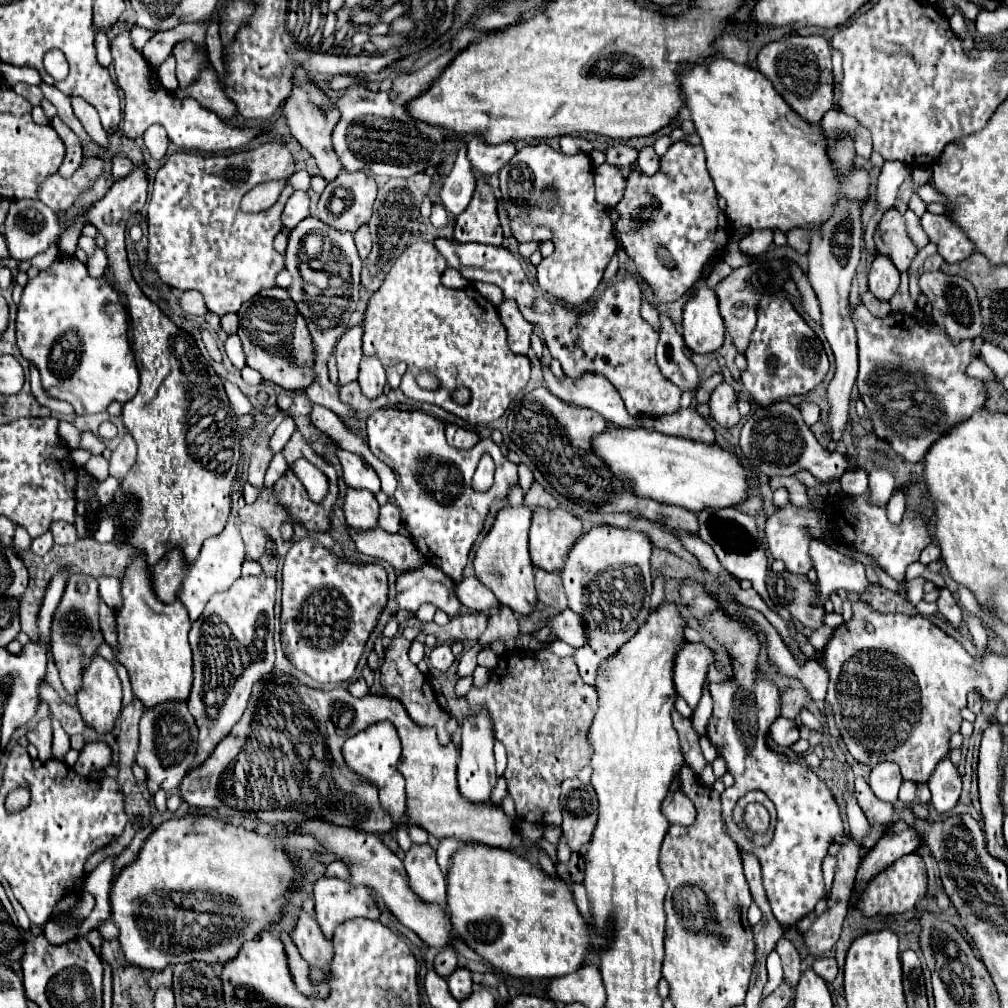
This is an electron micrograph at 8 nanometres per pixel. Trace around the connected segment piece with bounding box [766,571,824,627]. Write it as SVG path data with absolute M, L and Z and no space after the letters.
M790 571L770 573L766 577L766 587L770 591L772 601L784 605L792 617L802 623L804 627L818 627L822 625L824 609L812 607L808 599L814 593L814 587L806 579L806 575L792 575Z

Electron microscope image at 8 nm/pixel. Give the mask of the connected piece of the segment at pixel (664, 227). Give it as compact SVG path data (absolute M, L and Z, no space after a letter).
M676 141L668 153L662 157L660 171L652 177L634 173L626 181L626 191L622 201L616 205L620 219L614 225L614 235L628 257L638 267L638 275L650 285L656 303L676 301L690 291L690 287L700 279L708 261L718 259L728 243L728 237L718 237L718 217L720 209L716 203L716 191L704 163L704 149L700 145L688 145Z

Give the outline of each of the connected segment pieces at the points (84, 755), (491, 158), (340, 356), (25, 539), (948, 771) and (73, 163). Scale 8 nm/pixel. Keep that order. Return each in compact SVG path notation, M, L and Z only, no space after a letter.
M103 742L84 743L80 757L74 765L74 771L80 775L88 775L90 771L98 771L106 765L112 763L112 755L110 755L110 747Z
M474 135L468 141L468 159L474 169L482 171L484 175L498 173L516 153L516 145L512 141L500 145L488 145L484 137Z
M362 323L346 331L338 345L336 345L336 361L338 361L338 373L340 373L340 385L352 383L358 379L358 365L362 359Z
M15 525L16 539L13 541L14 551L18 551L20 555L22 553L28 553L30 551L30 535L22 529L19 525Z
M944 757L936 765L934 773L928 779L928 787L932 791L932 805L936 807L938 813L946 813L958 803L962 791L962 779L950 757Z
M60 117L52 119L52 127L58 131L58 135L62 135L64 145L66 145L66 159L60 166L59 173L63 176L63 172L75 172L82 165L82 143L80 143L80 139Z

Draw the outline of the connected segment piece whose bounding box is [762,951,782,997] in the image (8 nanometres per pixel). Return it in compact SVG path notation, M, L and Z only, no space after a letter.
M772 951L772 953L768 955L768 981L766 981L766 985L764 985L762 997L770 995L780 983L782 983L782 963L780 963L778 953Z

